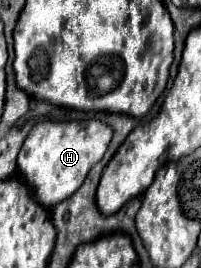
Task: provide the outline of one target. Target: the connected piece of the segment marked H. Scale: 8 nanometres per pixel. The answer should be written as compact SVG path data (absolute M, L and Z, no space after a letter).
M45 119L36 123L18 153L18 171L32 189L36 201L44 207L68 199L86 179L90 167L102 159L110 143L110 127L98 119L57 121Z

